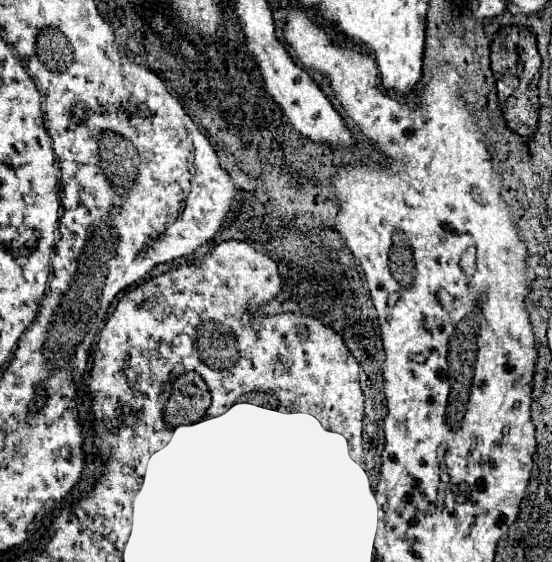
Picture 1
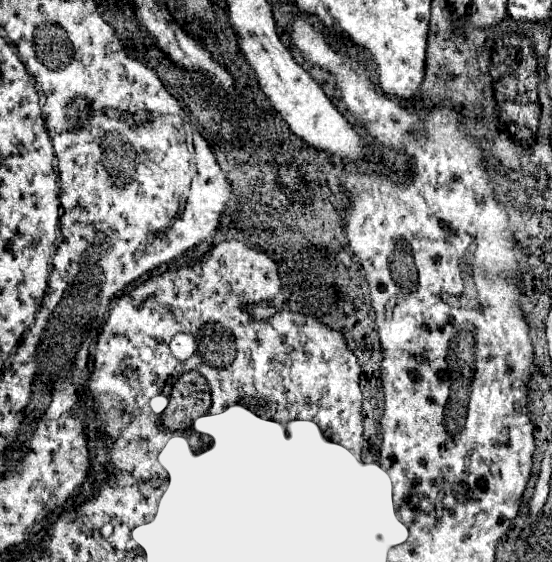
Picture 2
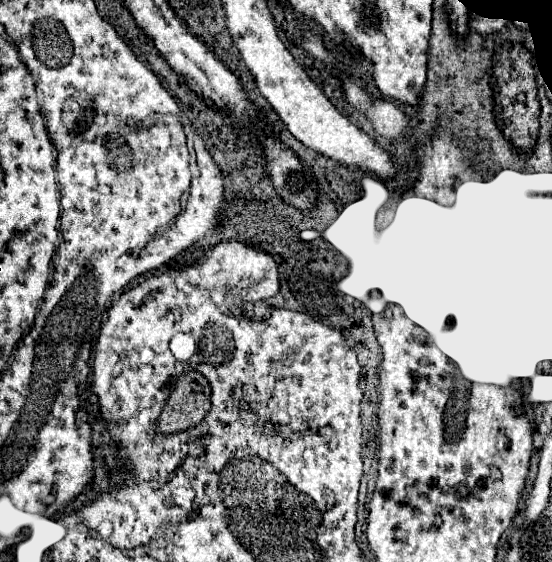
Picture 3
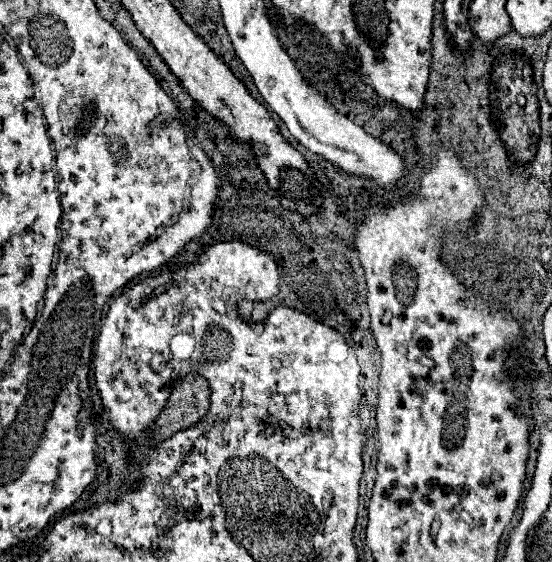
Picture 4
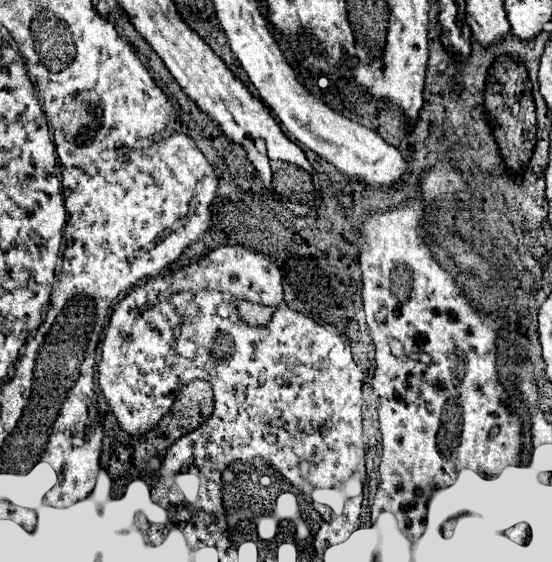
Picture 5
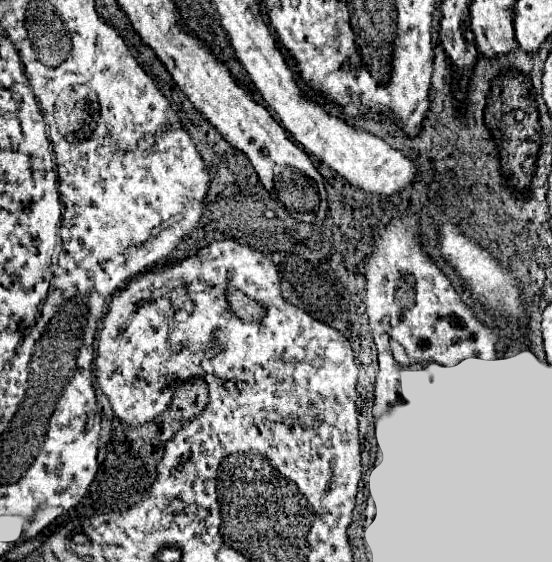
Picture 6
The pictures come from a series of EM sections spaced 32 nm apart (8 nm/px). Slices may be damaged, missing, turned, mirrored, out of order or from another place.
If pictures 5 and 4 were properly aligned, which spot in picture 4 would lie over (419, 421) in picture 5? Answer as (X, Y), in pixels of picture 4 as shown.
(423, 426)

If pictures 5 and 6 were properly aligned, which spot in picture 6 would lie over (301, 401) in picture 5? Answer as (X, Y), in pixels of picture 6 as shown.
(297, 396)

